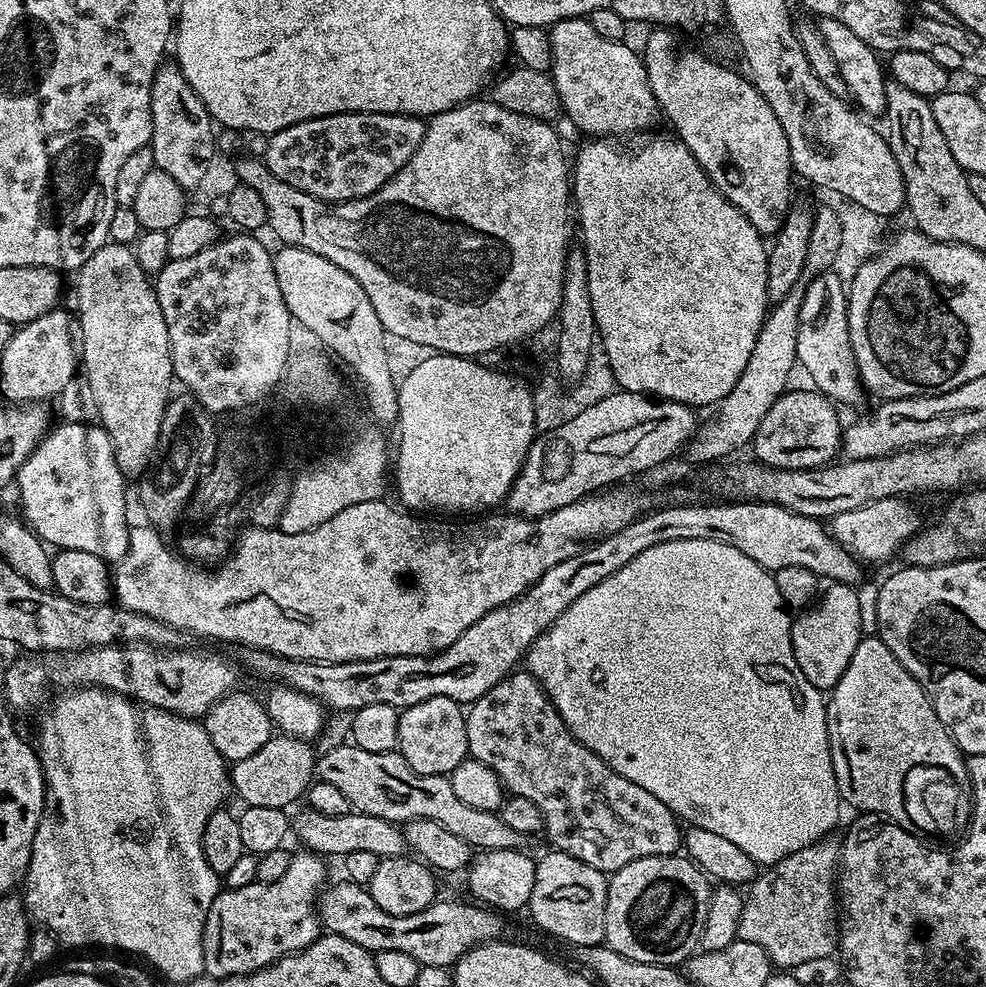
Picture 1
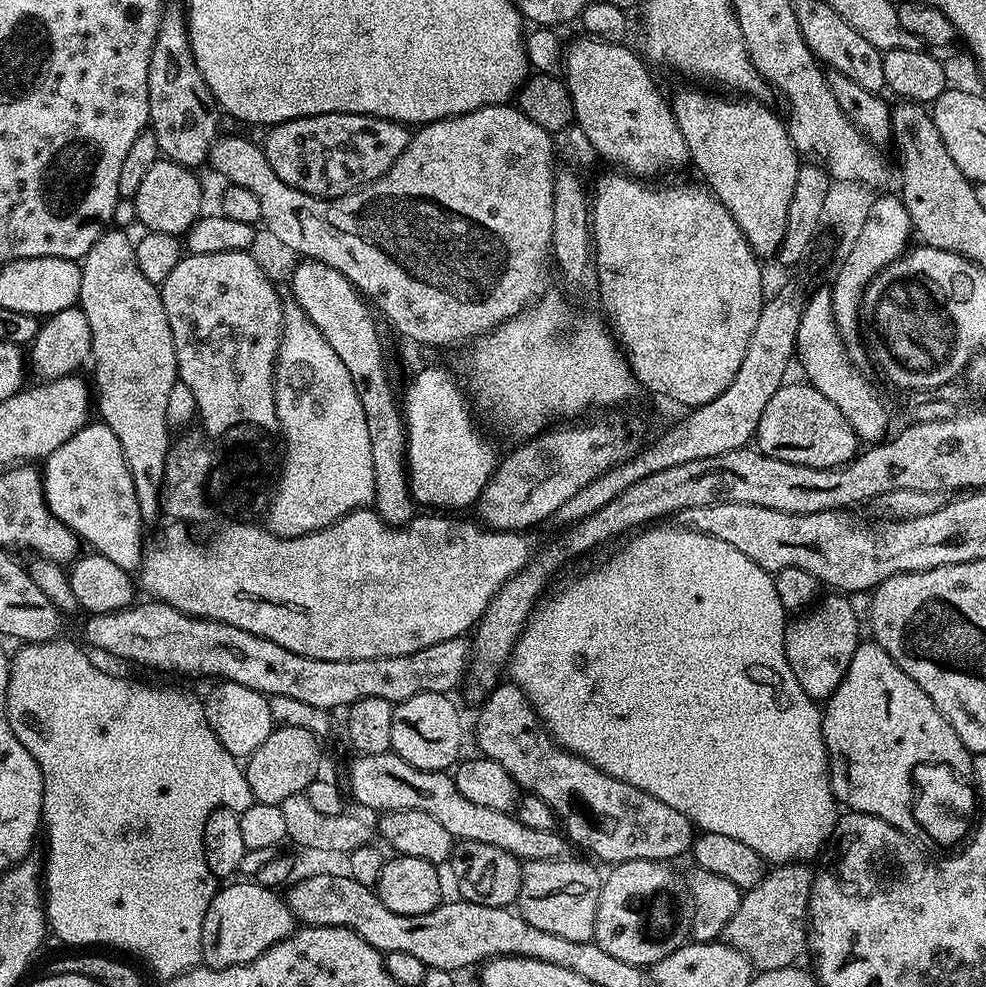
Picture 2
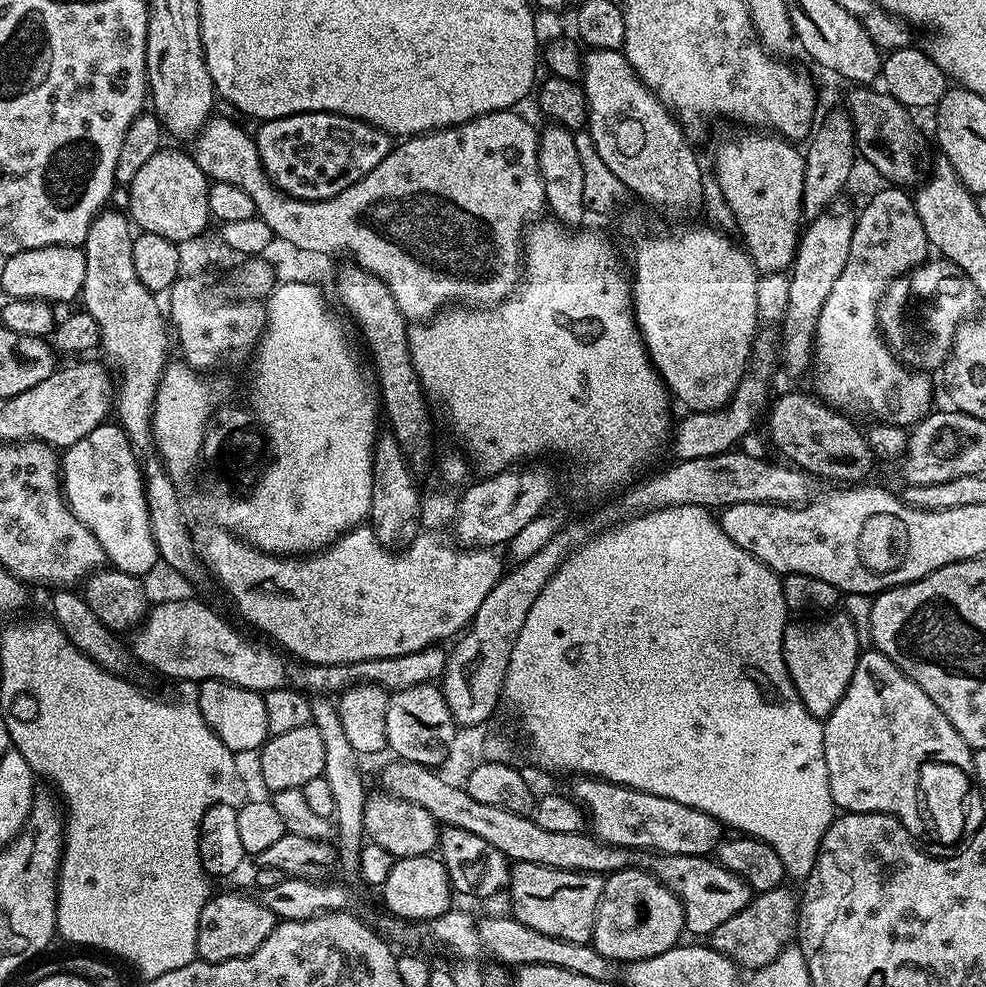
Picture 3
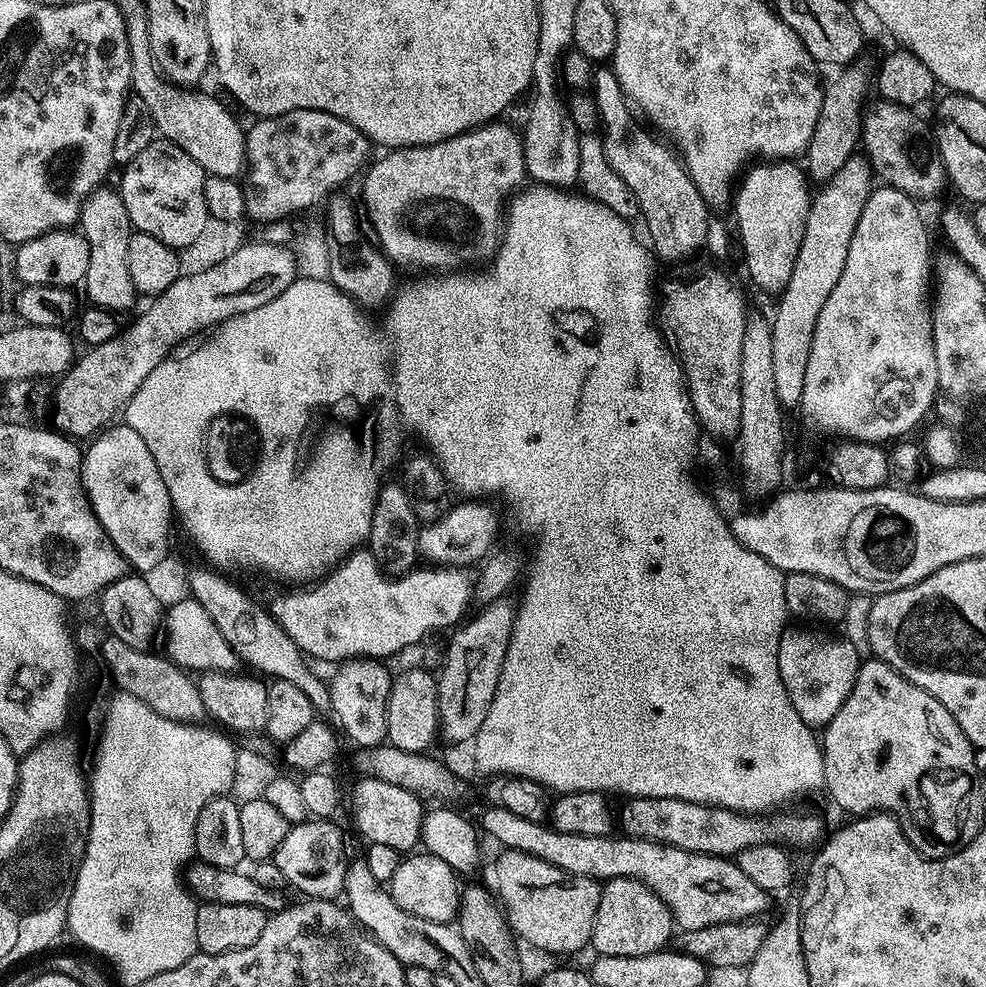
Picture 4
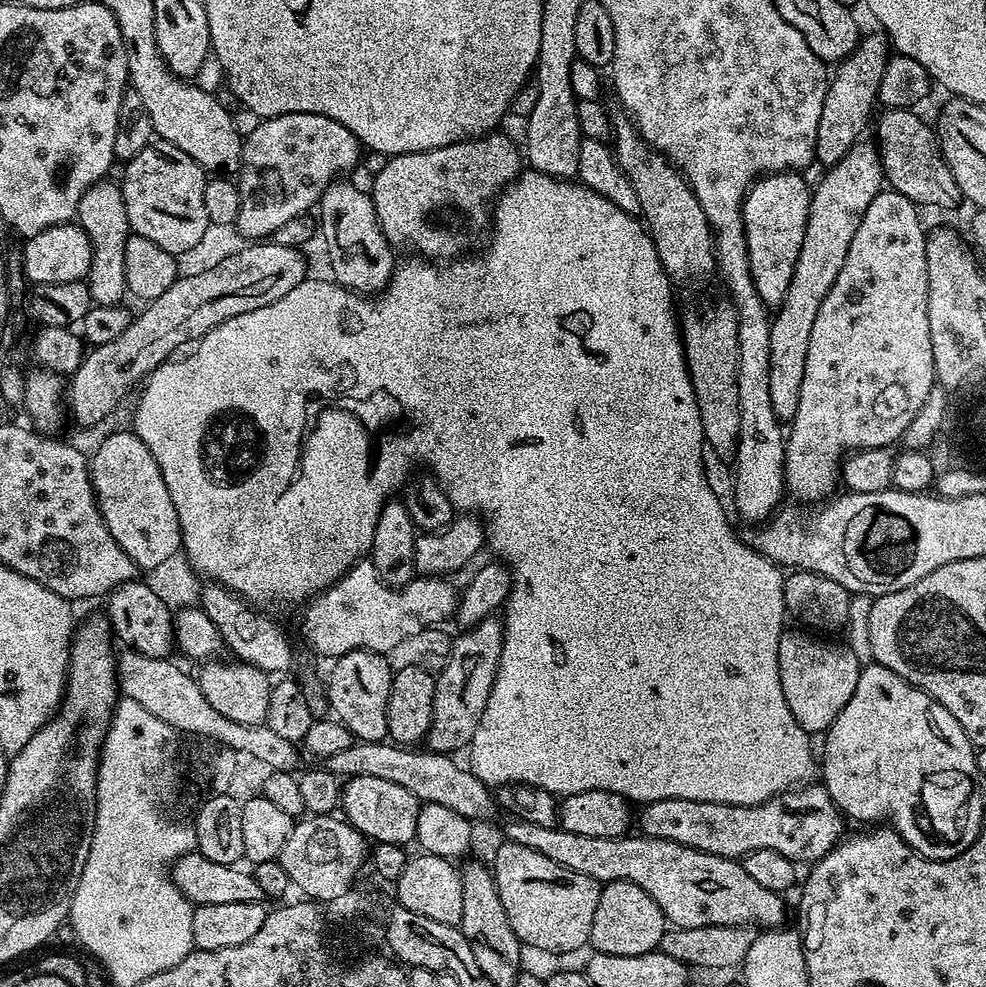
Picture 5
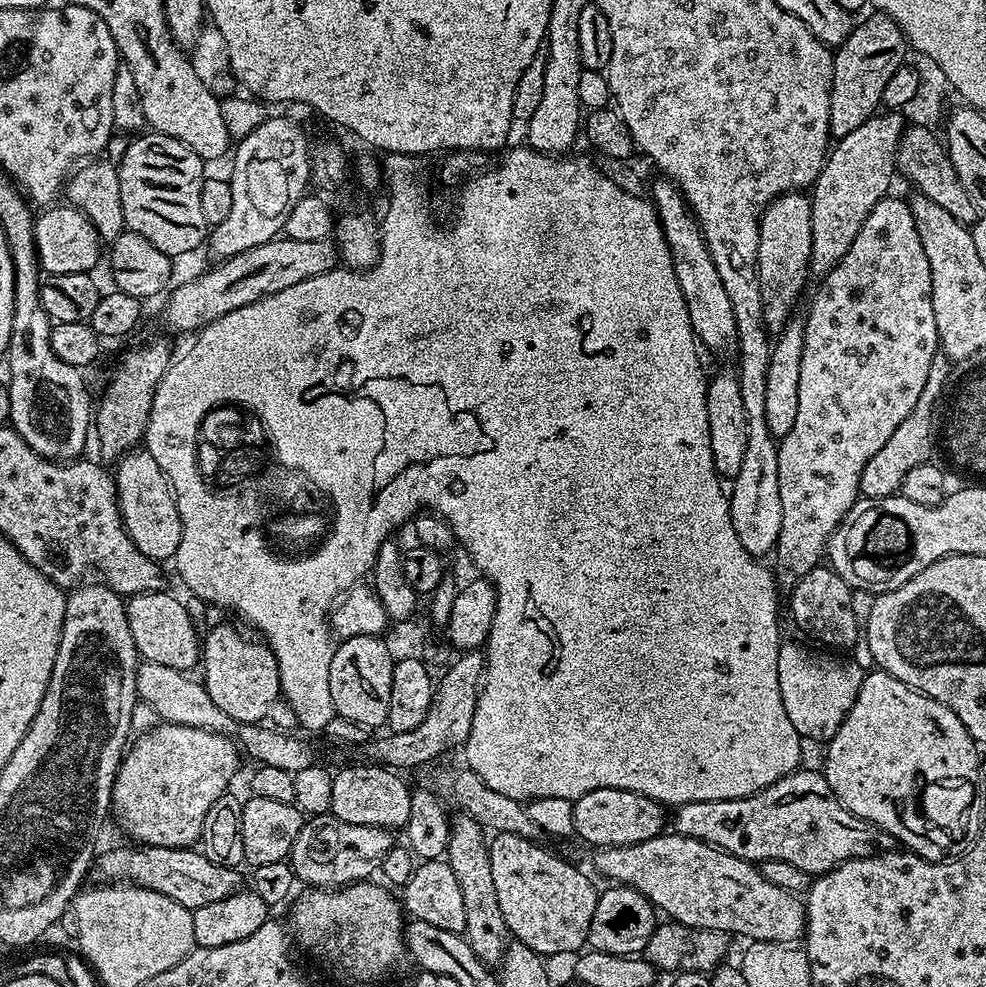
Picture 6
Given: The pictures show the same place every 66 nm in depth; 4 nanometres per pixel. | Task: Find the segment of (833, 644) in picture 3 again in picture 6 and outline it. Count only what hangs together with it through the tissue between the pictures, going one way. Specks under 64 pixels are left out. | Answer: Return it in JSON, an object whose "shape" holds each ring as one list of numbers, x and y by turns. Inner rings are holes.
{"shape":[[781,643,778,650,778,690,782,690,782,706,786,706,794,730,798,730,805,741,827,742,838,726,842,726,850,706,854,706,866,668,860,665,863,663,859,659,843,660,840,657,843,655,812,648,804,644]]}

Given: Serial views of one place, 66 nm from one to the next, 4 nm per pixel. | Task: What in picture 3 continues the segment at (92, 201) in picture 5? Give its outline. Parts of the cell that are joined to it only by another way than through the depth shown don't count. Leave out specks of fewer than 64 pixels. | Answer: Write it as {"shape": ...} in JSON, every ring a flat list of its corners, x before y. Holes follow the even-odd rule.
{"shape":[[105,210,92,219,92,225,88,228,88,233,82,245,84,249,84,257,86,258,86,282,84,283,84,291,82,293,83,311,89,312,94,318,94,322,100,331,99,347,104,348,103,359,114,369,114,416,121,428,128,435,128,441,131,442,132,447,136,449,137,453,144,454,144,452,152,452,154,445,152,442,152,407,156,401,156,391,160,385,160,379,164,373,166,365,169,363,168,357,168,340,170,344,170,328,166,323,165,313,162,311,162,304,160,304,157,297,150,290,146,290,146,286,142,286,142,281,138,279,138,273,134,271,134,254,132,253,132,237,134,235,133,225,130,223,129,217,120,210]]}

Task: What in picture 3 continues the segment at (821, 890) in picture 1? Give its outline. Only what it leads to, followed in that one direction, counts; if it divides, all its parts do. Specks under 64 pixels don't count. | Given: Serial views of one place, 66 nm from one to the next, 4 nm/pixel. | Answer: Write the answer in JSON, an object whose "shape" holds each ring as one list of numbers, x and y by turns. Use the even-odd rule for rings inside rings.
{"shape":[[788,886,766,890,753,895,747,906,734,914,734,918,726,918,726,922,712,932,710,946,718,950,718,954,729,956,741,969,755,970,774,962,774,958,778,958,778,954,797,939,799,922,797,893,792,893]]}

